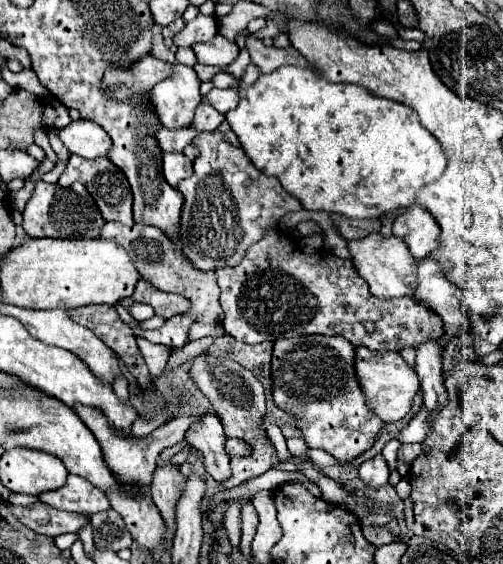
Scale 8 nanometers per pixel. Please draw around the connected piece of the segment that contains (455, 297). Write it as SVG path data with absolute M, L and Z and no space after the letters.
M429 256L417 262L417 284L413 298L417 302L425 302L443 318L445 338L439 338L441 348L449 338L459 336L459 328L467 322L465 310L461 310L463 294L459 286L453 286L453 282L441 274L441 264L433 262Z

